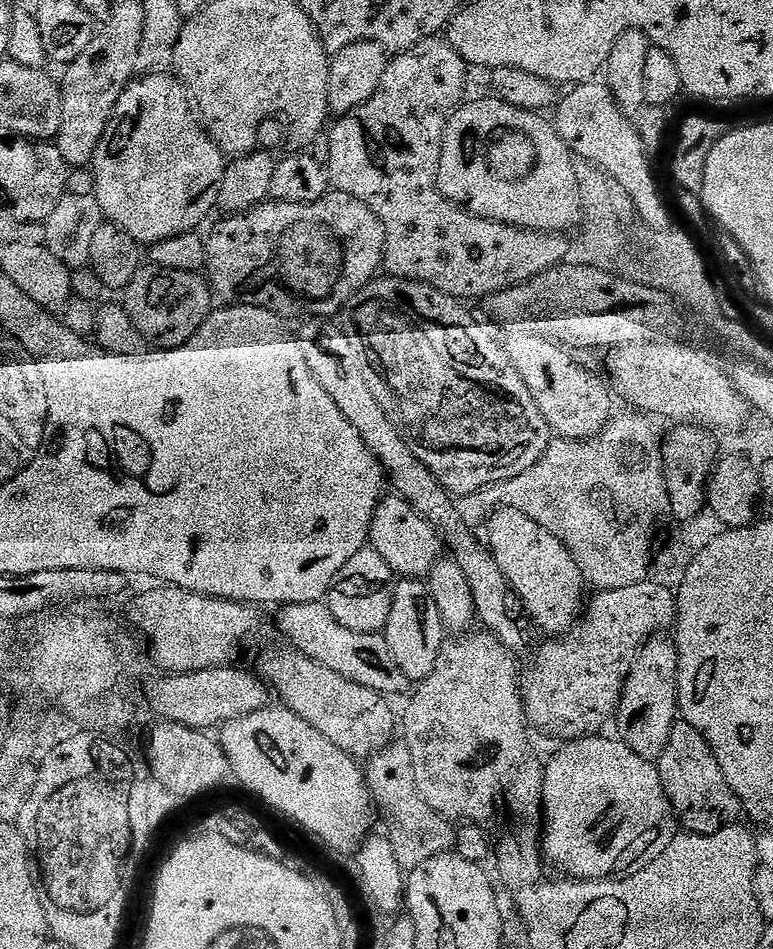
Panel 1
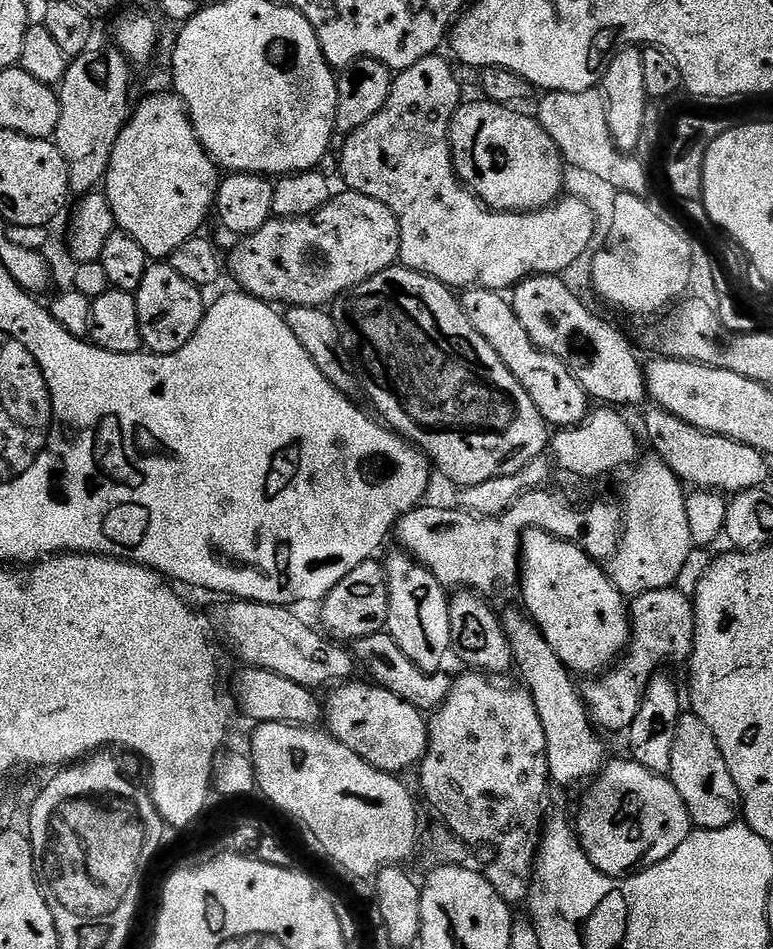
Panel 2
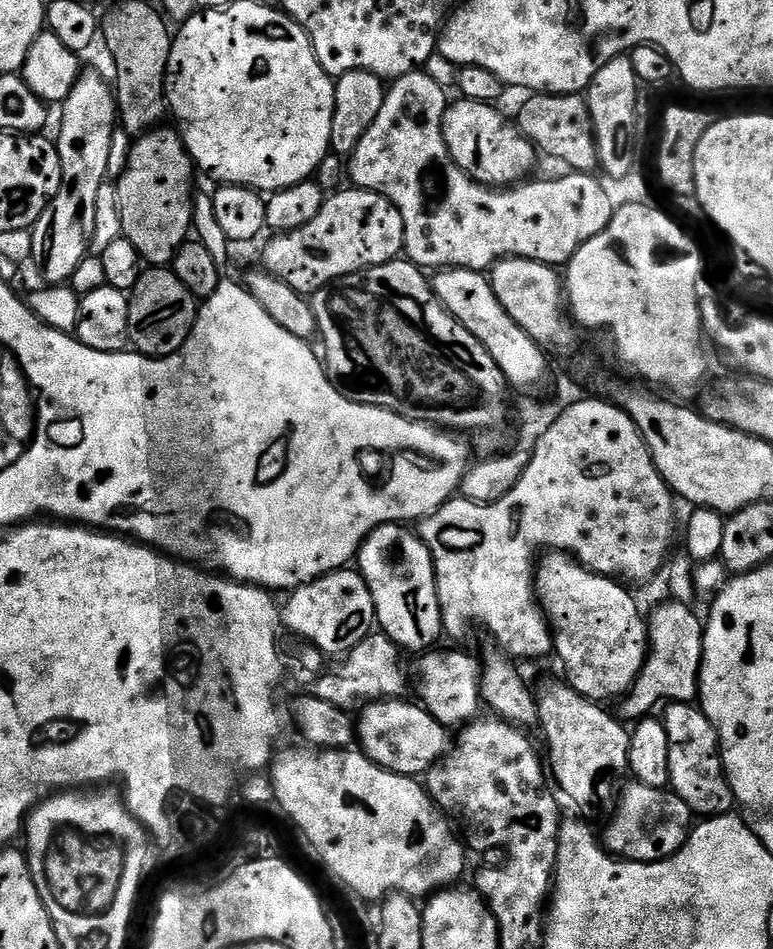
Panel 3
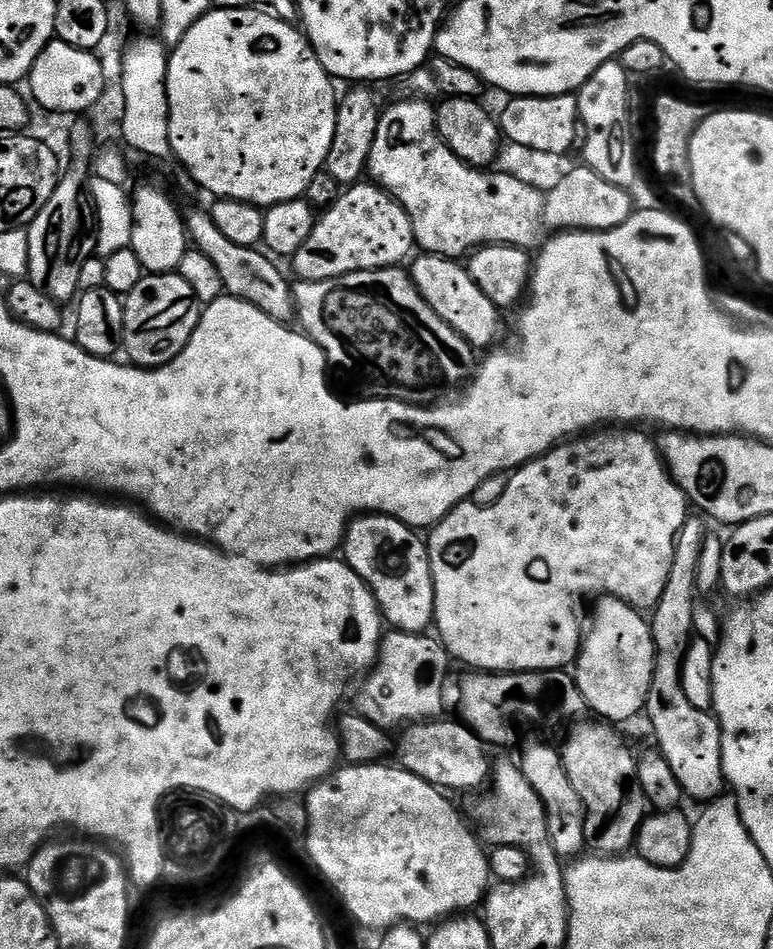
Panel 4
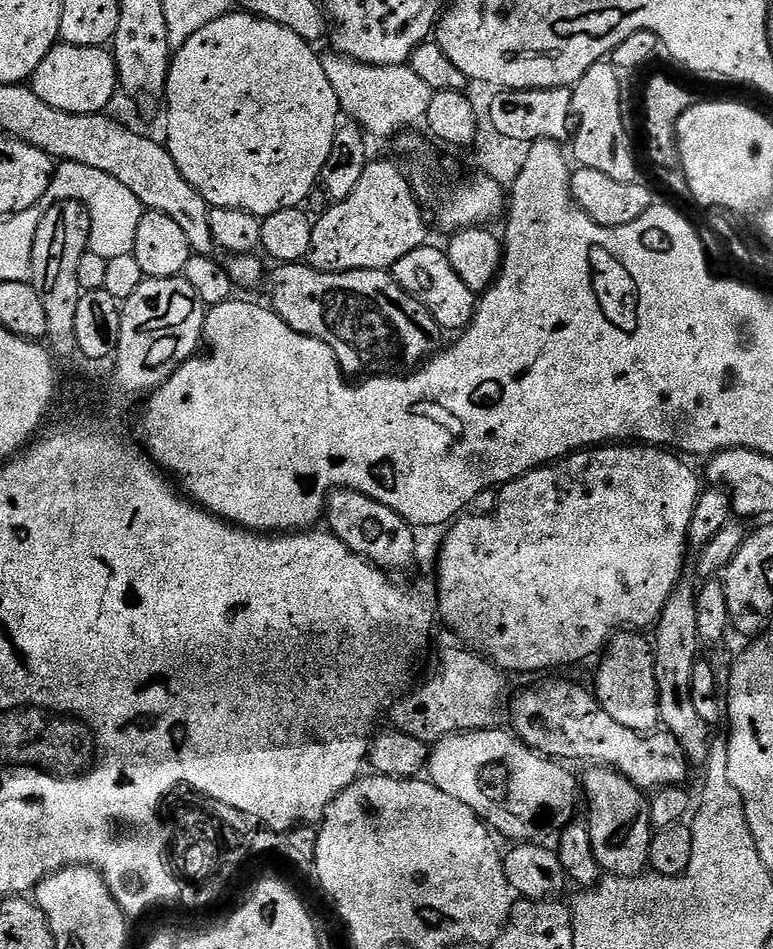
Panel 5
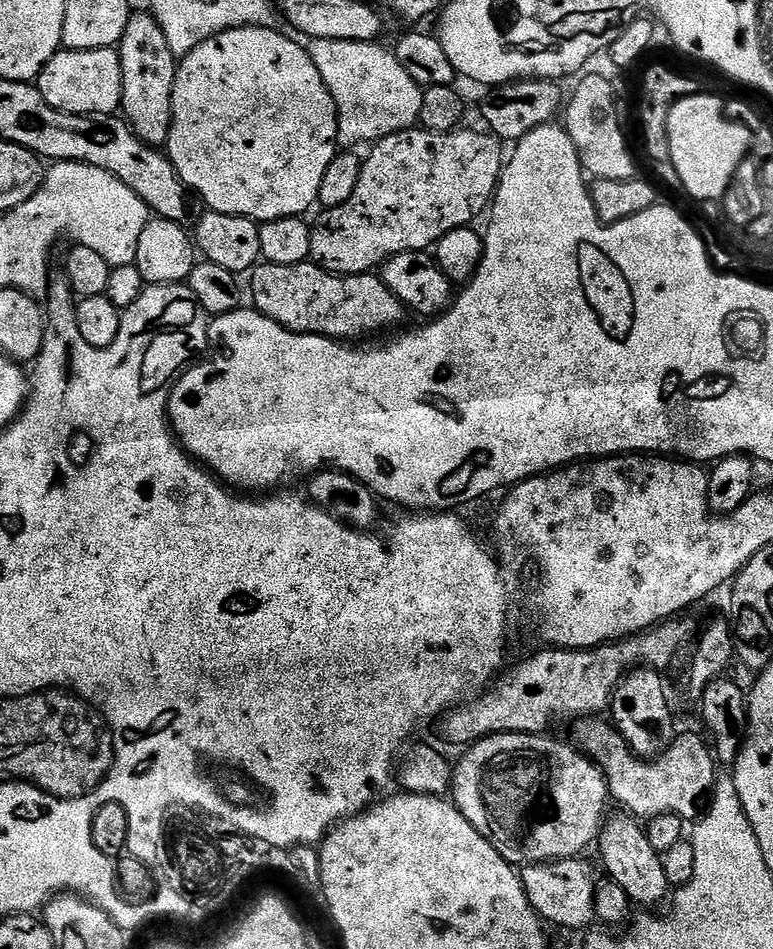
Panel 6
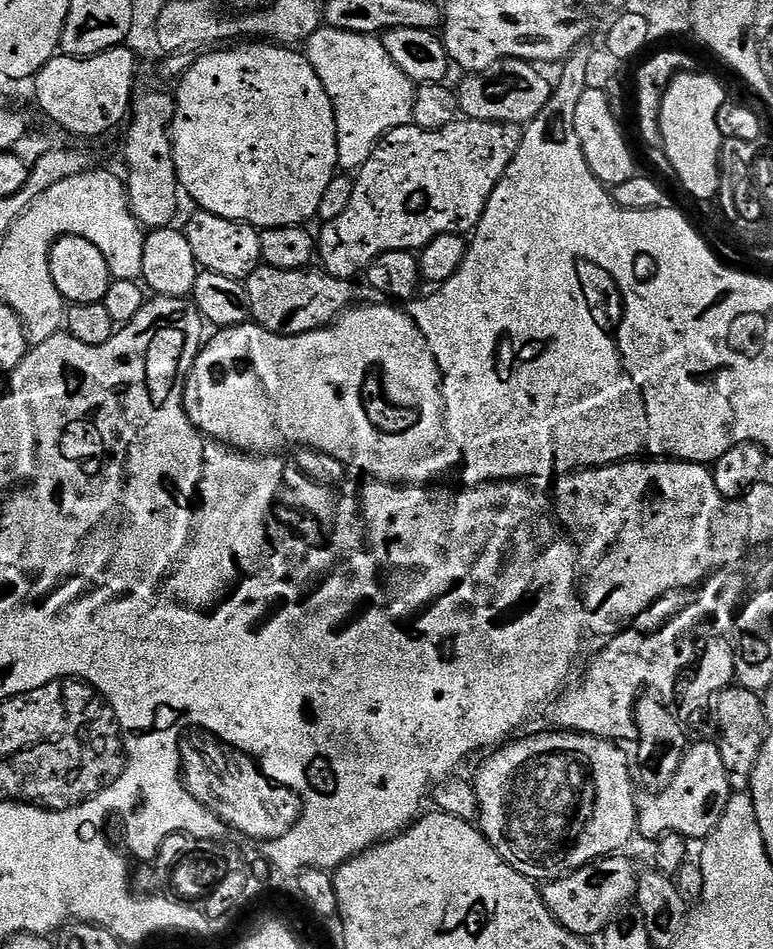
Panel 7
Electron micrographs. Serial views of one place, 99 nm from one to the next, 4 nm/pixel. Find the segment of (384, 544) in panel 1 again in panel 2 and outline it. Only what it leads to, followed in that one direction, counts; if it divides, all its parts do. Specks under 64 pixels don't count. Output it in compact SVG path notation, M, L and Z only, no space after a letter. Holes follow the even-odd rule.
M544 491L524 492L499 516L475 515L449 506L440 509L421 506L410 510L397 522L394 536L400 539L404 547L401 549L422 567L429 568L445 589L461 588L477 594L488 594L495 584L517 583L520 537L527 528L541 528L552 536L573 541L597 562L607 561L616 552L622 531L622 512L617 505L616 508L612 504L571 508L554 493Z

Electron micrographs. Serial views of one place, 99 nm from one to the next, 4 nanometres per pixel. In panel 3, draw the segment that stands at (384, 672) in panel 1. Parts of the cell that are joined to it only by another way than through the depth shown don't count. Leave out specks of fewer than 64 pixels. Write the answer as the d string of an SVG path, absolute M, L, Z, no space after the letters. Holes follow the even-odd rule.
M456 648L429 650L419 657L420 665L416 672L420 681L415 681L414 688L420 691L419 703L438 723L449 730L477 719L481 715L482 697L480 694L480 673L482 664L468 652L459 652ZM441 651L441 652L440 652Z

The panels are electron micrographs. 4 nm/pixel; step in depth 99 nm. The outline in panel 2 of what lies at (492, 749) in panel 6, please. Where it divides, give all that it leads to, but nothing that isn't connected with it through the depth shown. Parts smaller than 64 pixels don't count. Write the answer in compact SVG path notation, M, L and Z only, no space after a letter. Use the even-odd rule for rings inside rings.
M356 683L337 684L327 693L328 697L323 697L322 720L325 725L328 723L326 725L327 731L335 740L342 742L342 746L350 746L350 750L354 750L354 754L358 754L358 758L362 758L367 764L378 770L404 774L407 768L415 769L424 759L428 749L428 720L425 713L421 712L419 708L410 706L410 702L398 698L398 694L381 688L379 684Z

